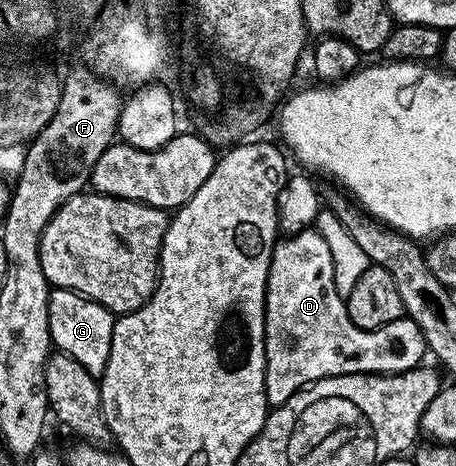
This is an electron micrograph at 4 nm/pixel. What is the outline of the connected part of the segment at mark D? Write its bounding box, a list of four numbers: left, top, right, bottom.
[264,229,426,407]

